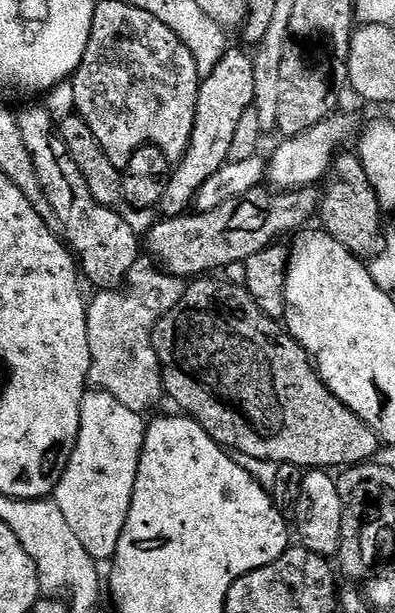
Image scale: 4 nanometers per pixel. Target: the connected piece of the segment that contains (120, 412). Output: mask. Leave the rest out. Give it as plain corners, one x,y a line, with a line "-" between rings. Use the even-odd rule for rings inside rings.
85,392
78,443
62,479
56,484
54,499
62,507
62,515
74,535
78,535
82,547
90,551
97,563
111,562
116,556
118,539
122,539
122,527
126,527
126,515
134,495
134,479
138,479
145,428
145,418
118,403
114,395

